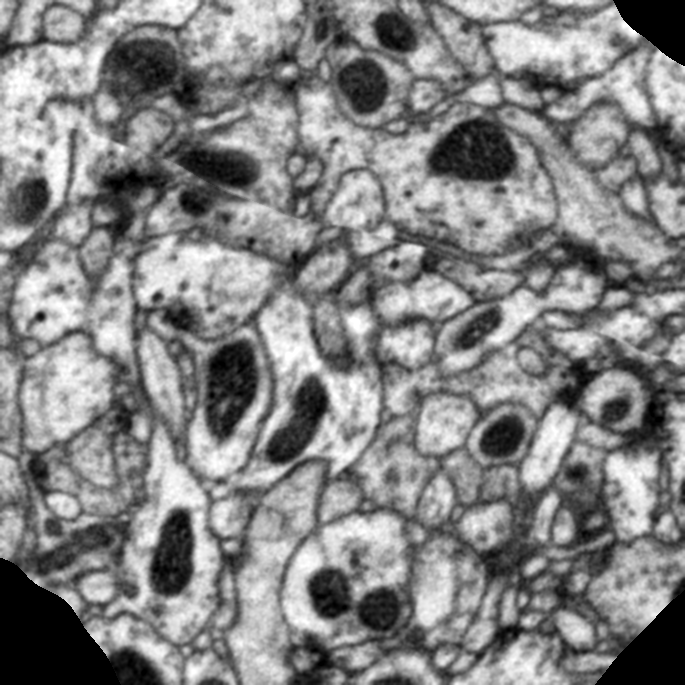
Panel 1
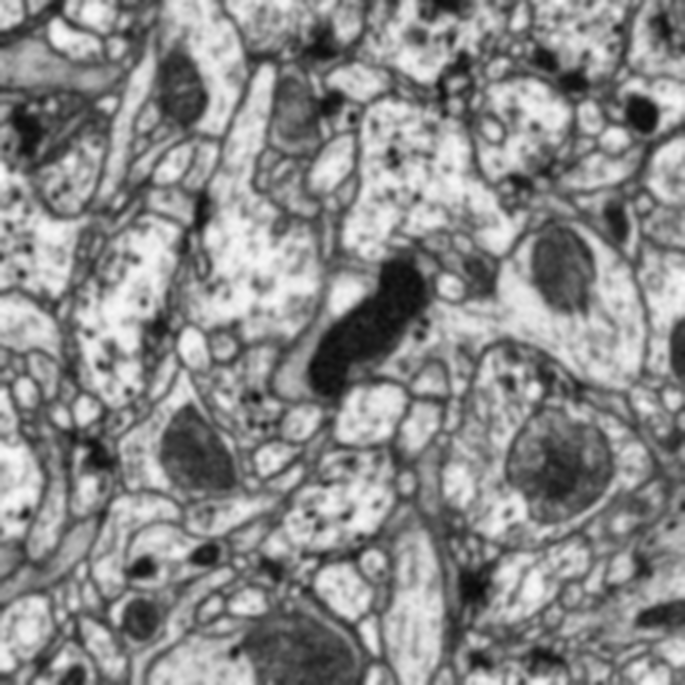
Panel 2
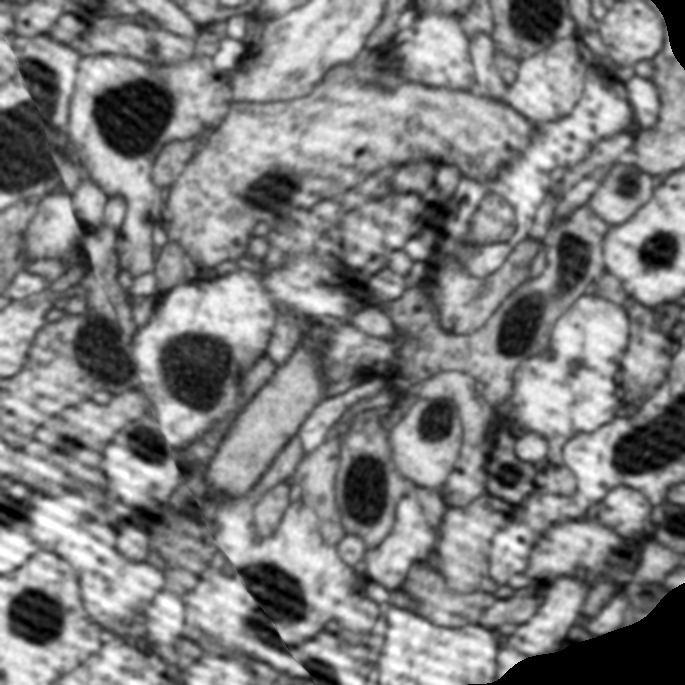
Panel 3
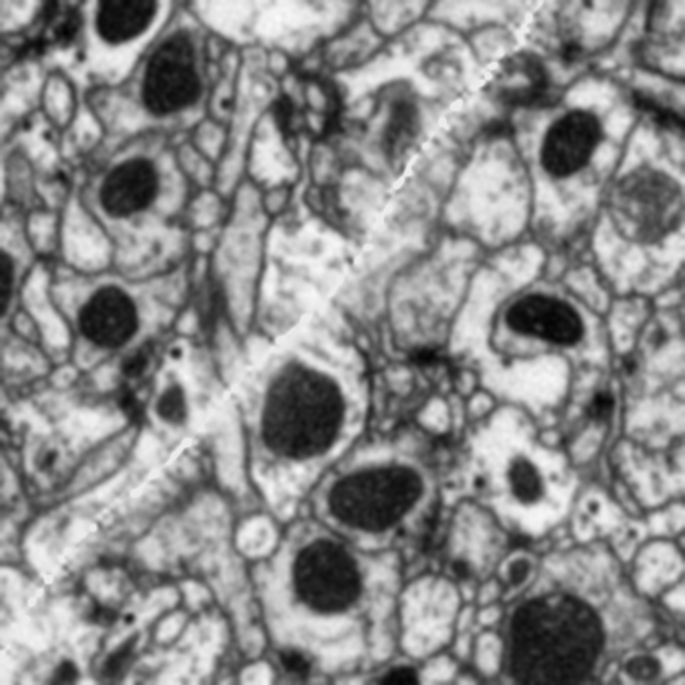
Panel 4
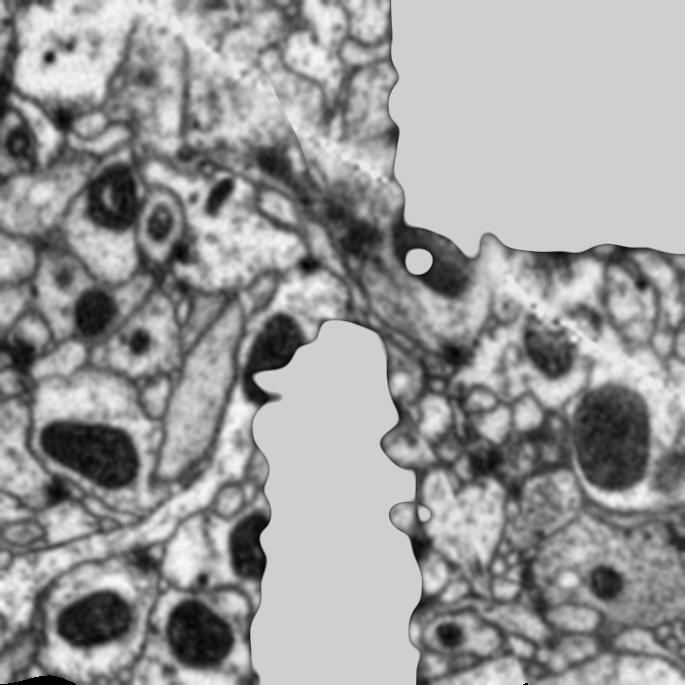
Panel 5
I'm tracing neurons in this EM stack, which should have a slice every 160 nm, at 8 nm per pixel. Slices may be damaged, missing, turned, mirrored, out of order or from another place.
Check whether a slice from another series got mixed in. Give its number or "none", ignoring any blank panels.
2

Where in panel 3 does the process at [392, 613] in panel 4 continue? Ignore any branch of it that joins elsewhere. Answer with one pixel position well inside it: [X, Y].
[64, 453]

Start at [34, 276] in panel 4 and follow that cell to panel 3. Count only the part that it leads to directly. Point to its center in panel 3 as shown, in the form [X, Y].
[391, 562]

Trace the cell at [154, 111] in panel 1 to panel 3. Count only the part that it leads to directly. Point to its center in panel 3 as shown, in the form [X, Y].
[172, 161]

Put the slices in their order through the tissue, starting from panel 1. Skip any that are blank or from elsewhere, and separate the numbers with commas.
1, 5, 3, 4

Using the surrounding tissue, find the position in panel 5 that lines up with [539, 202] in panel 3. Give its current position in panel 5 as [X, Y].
[285, 47]

